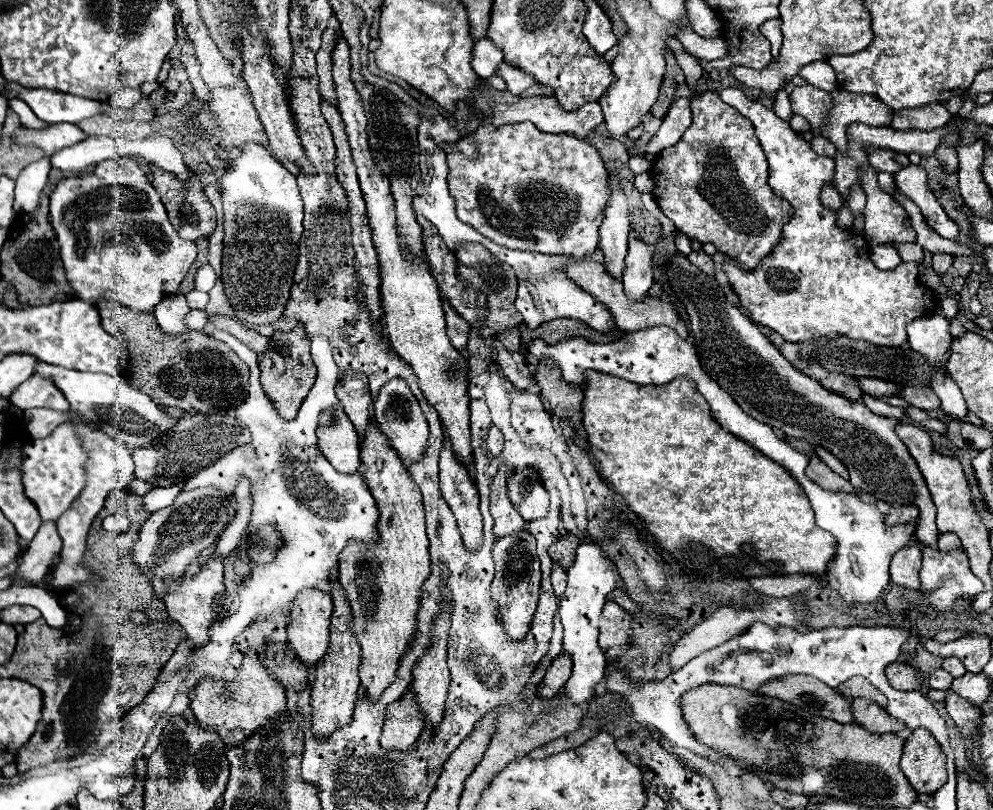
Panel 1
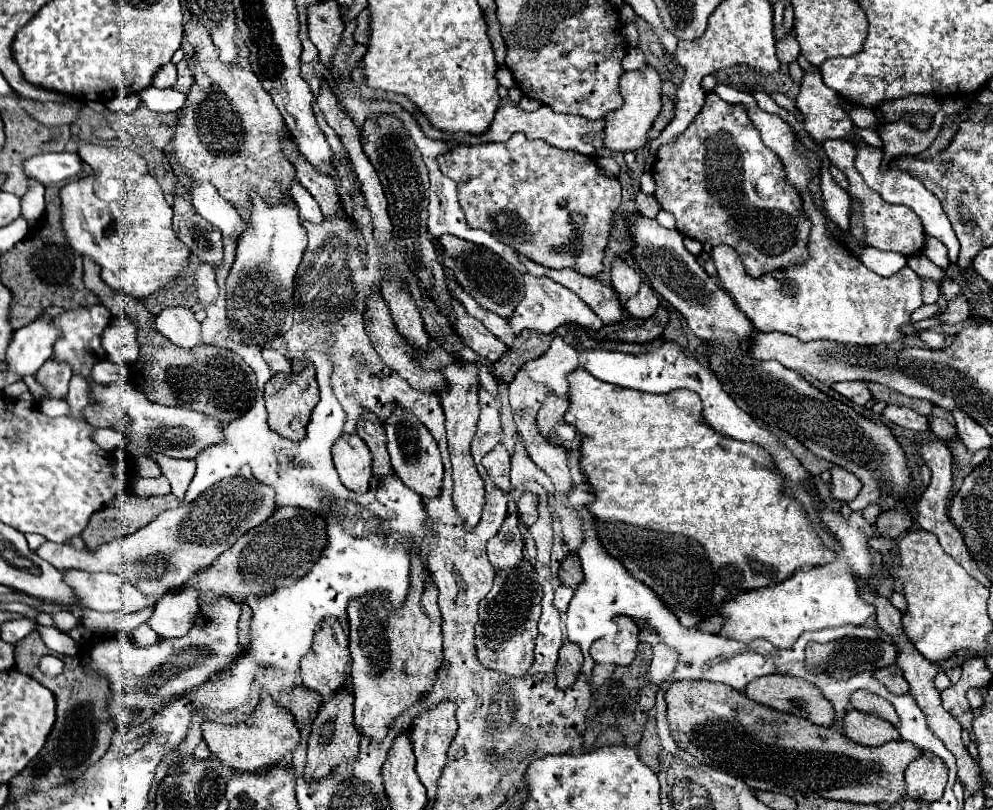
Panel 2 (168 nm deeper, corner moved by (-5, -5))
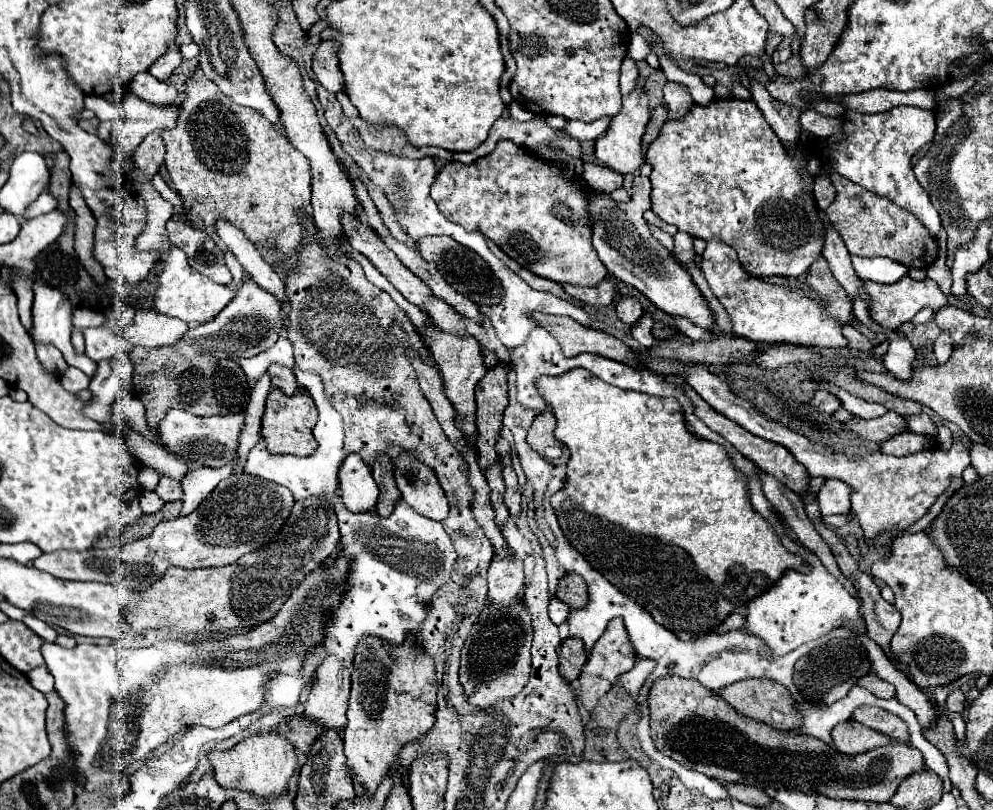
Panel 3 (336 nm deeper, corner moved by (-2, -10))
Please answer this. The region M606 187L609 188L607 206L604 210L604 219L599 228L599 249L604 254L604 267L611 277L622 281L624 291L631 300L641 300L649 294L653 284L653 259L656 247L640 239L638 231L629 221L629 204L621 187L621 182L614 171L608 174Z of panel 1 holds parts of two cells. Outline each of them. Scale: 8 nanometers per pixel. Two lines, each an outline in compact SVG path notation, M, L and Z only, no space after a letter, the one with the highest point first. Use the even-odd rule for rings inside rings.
M614 171L609 172L606 187L609 188L609 196L599 228L599 249L604 254L603 264L608 273L621 280L628 254L628 236L632 228L629 204Z
M632 227L628 236L628 254L625 258L625 268L622 284L627 297L631 300L641 300L649 294L653 284L653 259L656 247L640 239L638 231Z

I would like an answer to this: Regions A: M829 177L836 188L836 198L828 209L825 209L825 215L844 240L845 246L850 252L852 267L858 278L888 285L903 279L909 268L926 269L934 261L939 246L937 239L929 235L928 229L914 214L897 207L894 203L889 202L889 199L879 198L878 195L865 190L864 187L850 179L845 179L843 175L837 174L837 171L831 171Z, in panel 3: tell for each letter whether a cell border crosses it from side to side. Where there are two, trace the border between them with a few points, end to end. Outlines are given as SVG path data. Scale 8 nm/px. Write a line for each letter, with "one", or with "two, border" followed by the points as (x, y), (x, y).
A: two, border (851, 256), (887, 256), (909, 267)

